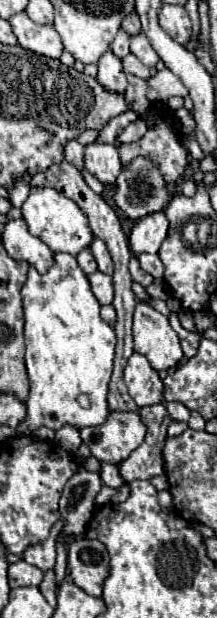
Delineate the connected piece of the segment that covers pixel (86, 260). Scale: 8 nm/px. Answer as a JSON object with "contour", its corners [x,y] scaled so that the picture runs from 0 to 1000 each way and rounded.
{"contour":[[[415,403],[378,406],[378,409],[369,409],[350,419],[359,419],[369,435],[378,435],[396,445],[415,445],[415,442],[433,442],[433,439],[442,439],[442,426],[433,426],[433,416],[415,413]]]}

